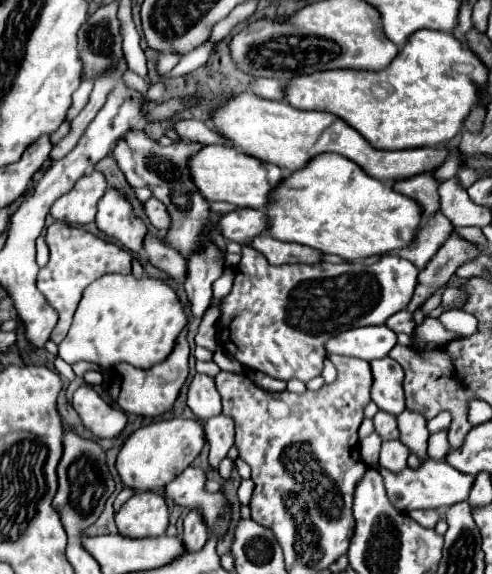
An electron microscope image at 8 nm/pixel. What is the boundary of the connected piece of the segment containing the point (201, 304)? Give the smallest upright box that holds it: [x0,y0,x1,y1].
[184,245,222,317]

